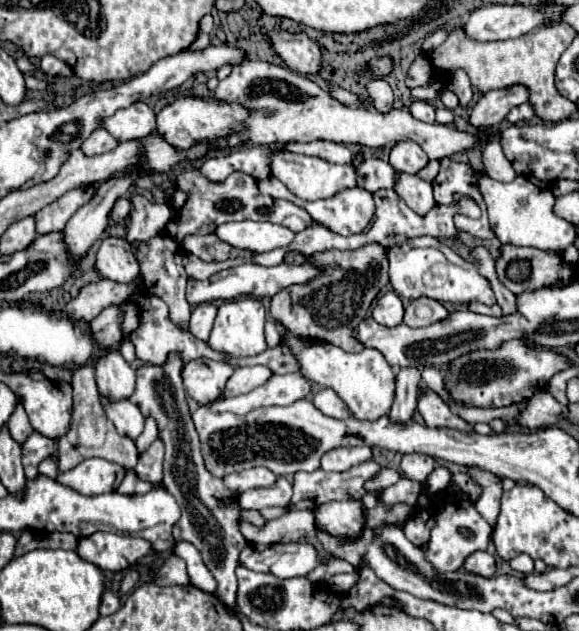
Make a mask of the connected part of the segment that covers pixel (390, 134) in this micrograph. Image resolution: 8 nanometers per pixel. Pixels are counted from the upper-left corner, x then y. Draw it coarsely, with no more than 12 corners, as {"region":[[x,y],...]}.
{"region":[[247,60],[215,96],[257,112],[219,148],[417,142],[441,160],[479,142],[405,110],[351,108],[309,78]]}

